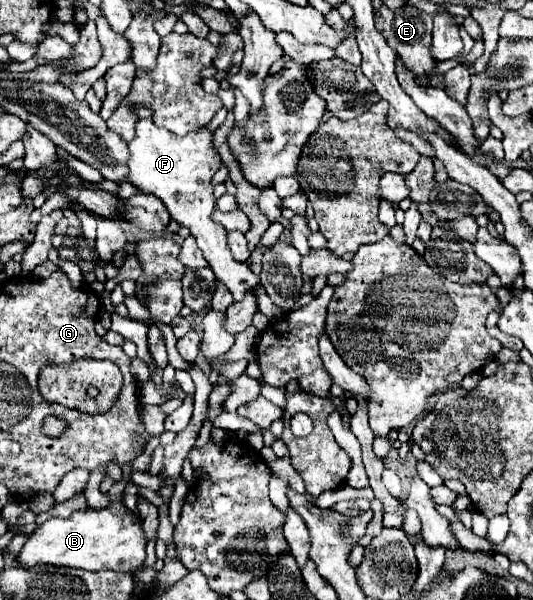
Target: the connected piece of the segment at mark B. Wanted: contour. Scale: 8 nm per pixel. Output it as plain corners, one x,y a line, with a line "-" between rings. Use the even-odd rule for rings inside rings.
112,503
102,511
82,509
68,519
48,519
42,523
20,549
18,561
24,569
36,565
72,567
86,571
120,571
132,573
146,559
146,539
140,519
124,503

